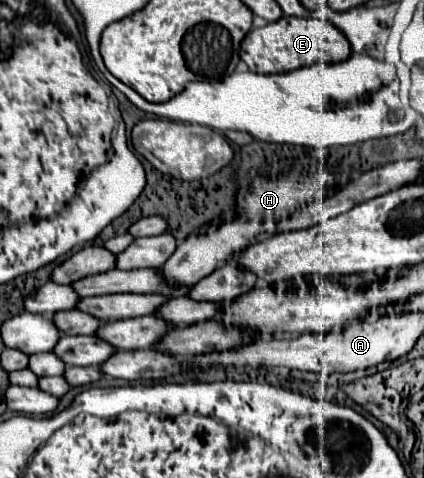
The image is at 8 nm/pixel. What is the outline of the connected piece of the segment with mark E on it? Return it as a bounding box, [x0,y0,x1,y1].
[240,17,352,73]

